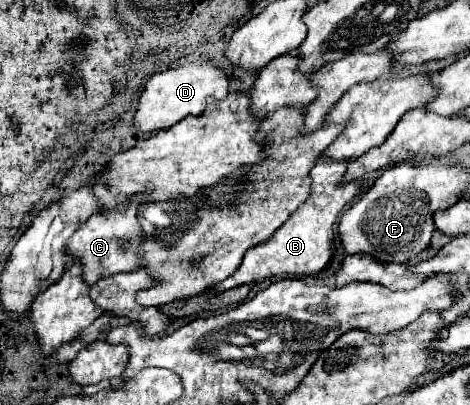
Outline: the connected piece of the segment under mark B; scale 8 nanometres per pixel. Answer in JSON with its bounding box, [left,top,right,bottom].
[208,158,360,292]

